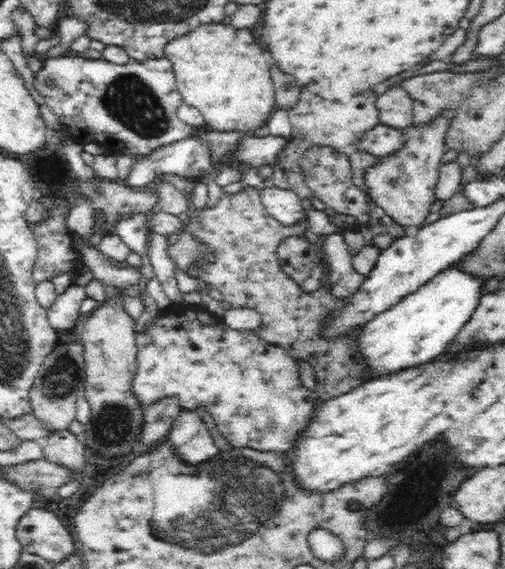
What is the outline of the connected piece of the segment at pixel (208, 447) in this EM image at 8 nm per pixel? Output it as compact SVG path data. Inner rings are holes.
M182 411L165 440L189 466L210 463L219 456L212 435L198 413Z

